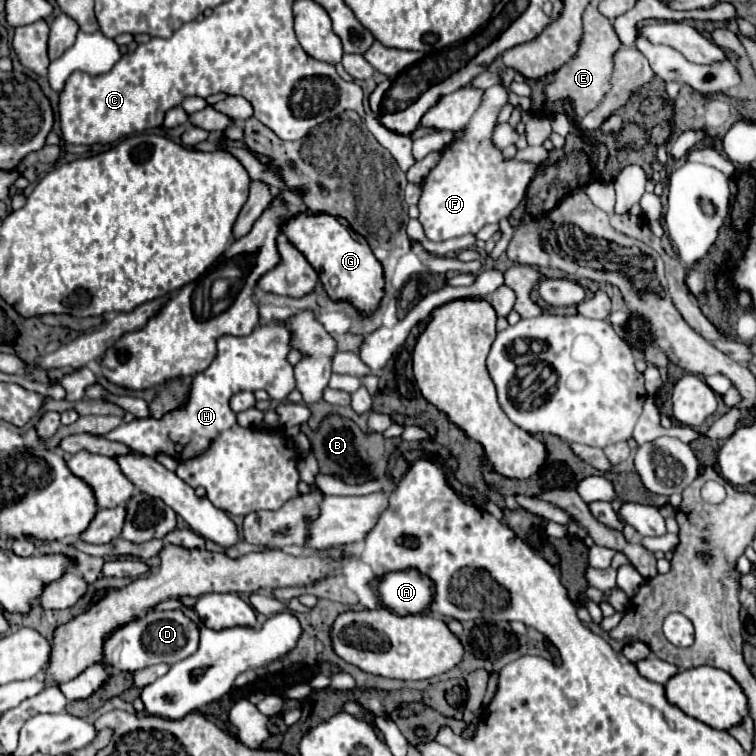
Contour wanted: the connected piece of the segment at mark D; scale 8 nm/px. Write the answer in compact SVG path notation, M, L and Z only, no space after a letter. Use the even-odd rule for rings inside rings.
M181 610L147 612L121 628L113 630L103 638L103 660L101 664L113 666L121 672L135 672L153 664L175 664L191 656L199 646L199 626L189 620Z

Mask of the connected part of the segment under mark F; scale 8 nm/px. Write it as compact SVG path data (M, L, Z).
M479 106L469 124L457 134L449 148L445 148L441 162L427 174L417 206L419 222L429 240L443 242L465 234L477 234L485 224L507 218L525 198L525 190L537 166L533 162L505 162L501 152L491 144L493 126L495 116L485 118Z

